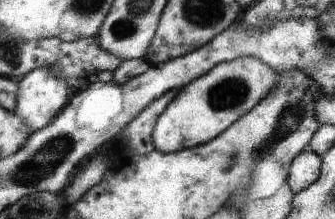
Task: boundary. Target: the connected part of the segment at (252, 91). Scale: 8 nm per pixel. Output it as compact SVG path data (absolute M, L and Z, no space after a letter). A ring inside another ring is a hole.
M238 57L214 67L205 76L179 90L159 114L152 132L155 149L162 153L181 152L218 137L239 117L256 107L272 89L276 89L276 79L275 71L256 57Z

